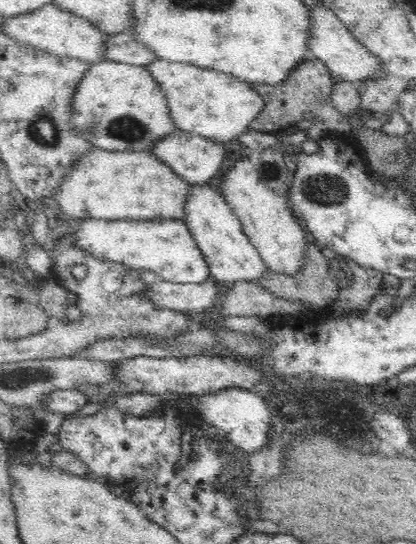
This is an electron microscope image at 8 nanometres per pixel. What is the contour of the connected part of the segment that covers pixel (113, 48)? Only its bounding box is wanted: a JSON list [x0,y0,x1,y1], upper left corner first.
[105,31,157,66]

